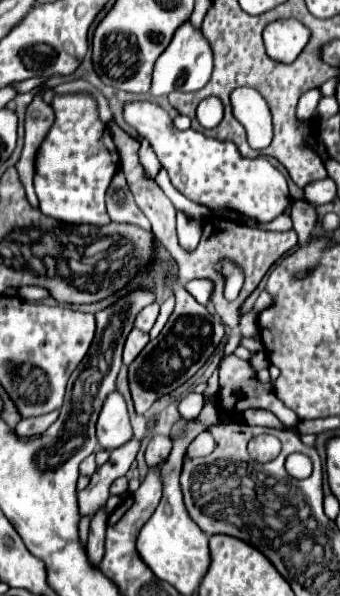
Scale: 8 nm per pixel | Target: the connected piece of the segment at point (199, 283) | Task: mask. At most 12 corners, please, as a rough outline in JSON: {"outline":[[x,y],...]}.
{"outline":[[206,279],[188,281],[184,289],[206,305],[212,295],[212,283]]}

